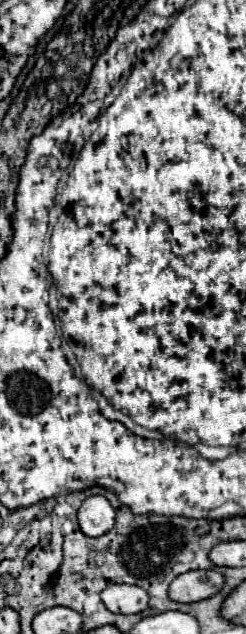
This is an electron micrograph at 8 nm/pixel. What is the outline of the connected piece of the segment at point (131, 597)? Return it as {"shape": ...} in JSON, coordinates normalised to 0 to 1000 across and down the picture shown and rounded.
{"shape":[[[512,920],[439,923],[407,935],[407,942],[455,967],[537,970],[537,967],[569,967],[602,957],[602,935],[561,923],[512,923]]]}

